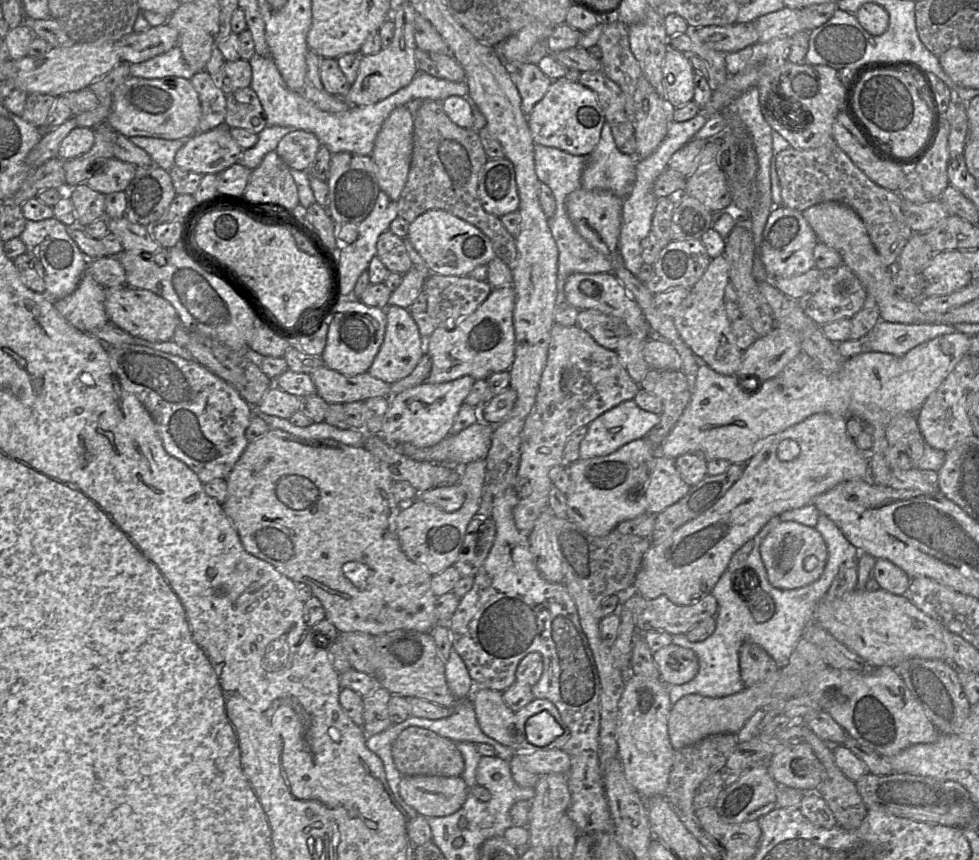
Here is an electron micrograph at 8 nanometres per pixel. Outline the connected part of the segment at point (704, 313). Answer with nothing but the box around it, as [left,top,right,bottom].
[673,254,743,375]

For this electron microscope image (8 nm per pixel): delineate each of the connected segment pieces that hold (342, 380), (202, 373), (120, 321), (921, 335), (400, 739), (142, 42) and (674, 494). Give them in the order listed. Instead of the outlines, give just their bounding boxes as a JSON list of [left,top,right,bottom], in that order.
[[309,365,391,404],[107,344,253,484],[105,285,181,342],[864,321,956,356],[392,726,464,777],[118,23,178,64],[645,454,691,515]]

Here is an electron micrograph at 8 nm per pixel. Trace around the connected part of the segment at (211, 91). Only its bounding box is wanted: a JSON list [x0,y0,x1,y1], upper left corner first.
[190,70,227,133]

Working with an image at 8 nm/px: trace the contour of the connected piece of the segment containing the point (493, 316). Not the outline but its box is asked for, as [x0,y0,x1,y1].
[425,285,515,384]

